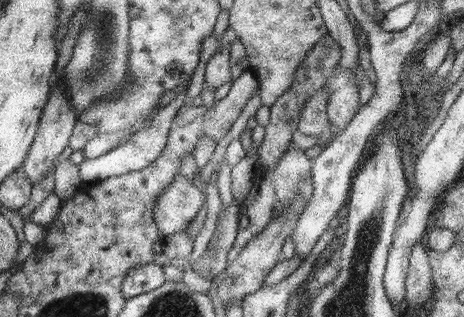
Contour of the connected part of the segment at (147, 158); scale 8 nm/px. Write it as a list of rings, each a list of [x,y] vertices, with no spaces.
[[[187,87],[183,88],[173,100],[169,100],[169,103],[163,106],[163,108],[160,108],[159,111],[153,115],[149,127],[145,127],[145,129],[133,133],[133,135],[130,136],[130,139],[127,140],[127,143],[105,152],[105,154],[101,154],[101,156],[85,159],[81,164],[78,164],[78,174],[82,183],[90,184],[101,181],[104,178],[121,176],[131,171],[137,172],[137,170],[144,169],[147,165],[151,164],[165,147],[167,133],[171,128],[171,121],[173,121],[177,109],[181,108],[183,103],[189,101],[186,93]]]

